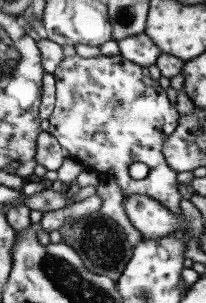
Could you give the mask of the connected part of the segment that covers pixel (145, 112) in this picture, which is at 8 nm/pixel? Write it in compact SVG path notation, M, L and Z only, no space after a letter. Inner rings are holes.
M120 54L82 58L74 56L62 58L51 73L55 79L55 102L52 113L47 117L47 132L68 151L69 156L77 160L86 171L96 171L100 177L114 179L120 187L123 197L144 195L159 201L174 214L180 214L176 172L165 163L162 156L164 140L174 131L178 123L178 111L168 100L165 89L148 74L148 68L134 65ZM132 163L143 163L148 167L146 176L133 179L128 174Z

